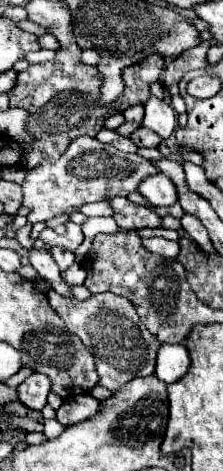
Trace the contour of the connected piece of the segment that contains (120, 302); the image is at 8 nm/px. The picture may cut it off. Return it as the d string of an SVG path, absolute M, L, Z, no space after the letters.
M49 290L47 294L51 308L61 316L65 326L81 338L81 342L91 350L95 356L95 366L99 372L99 384L117 392L123 384L137 376L151 376L155 372L155 356L161 346L153 334L145 326L141 326L139 316L133 308L133 304L117 294L101 292L91 294L87 300L73 300L63 298L55 290Z

